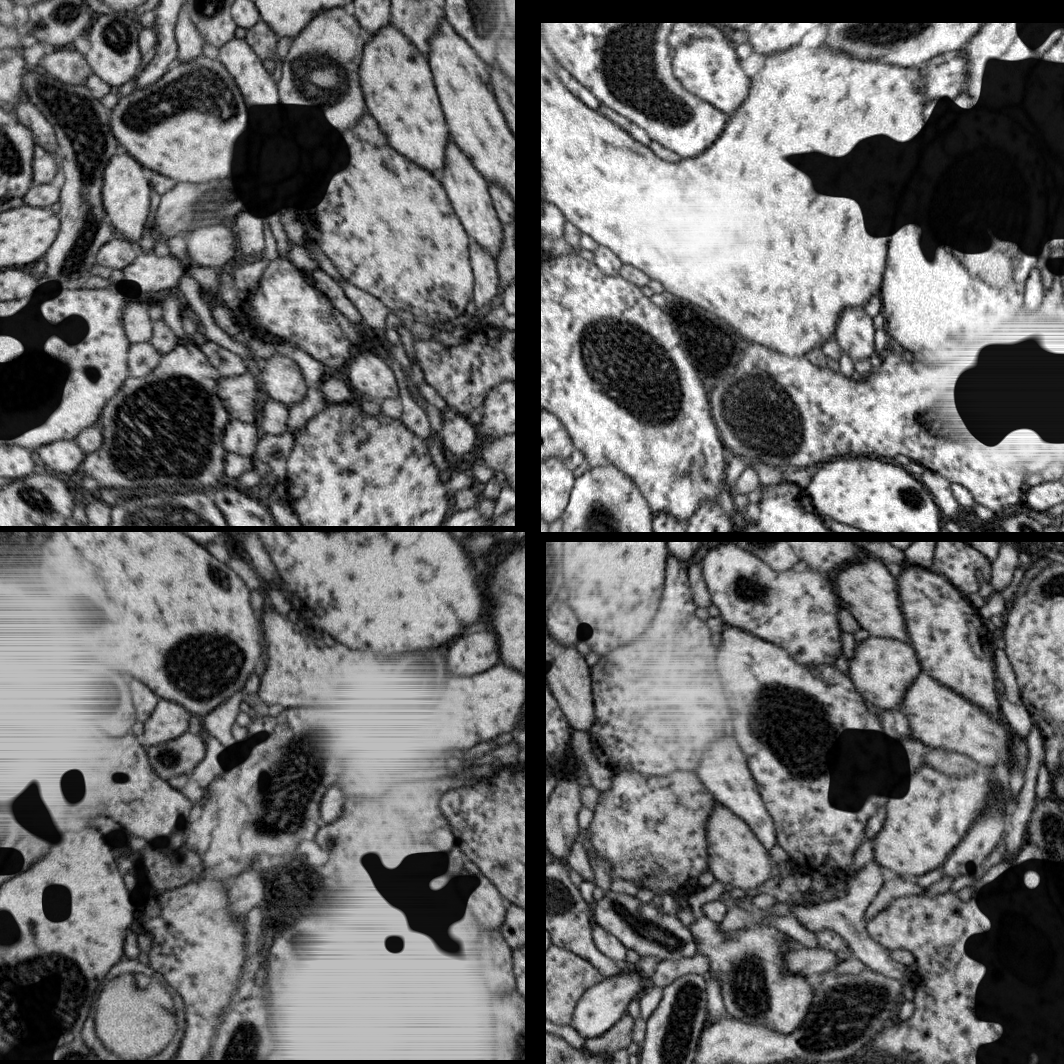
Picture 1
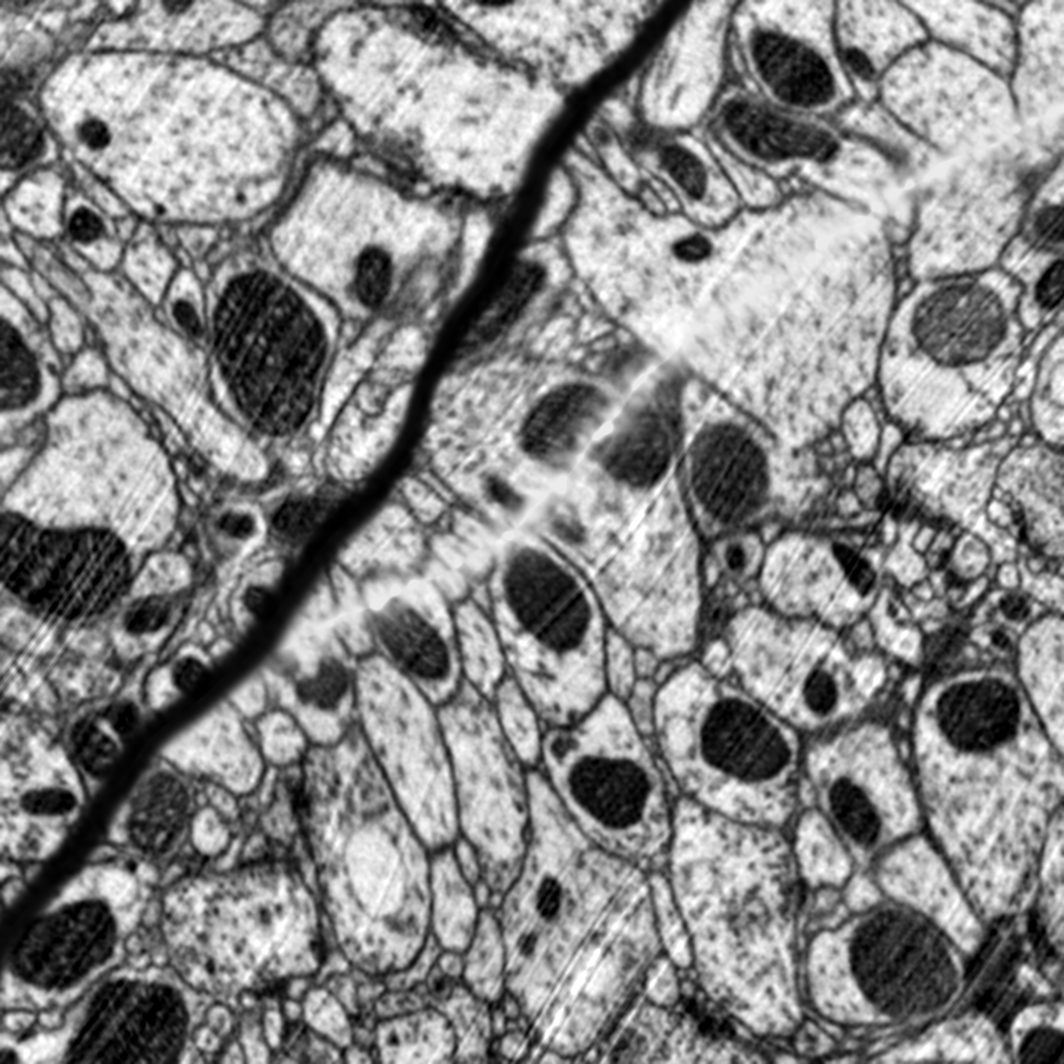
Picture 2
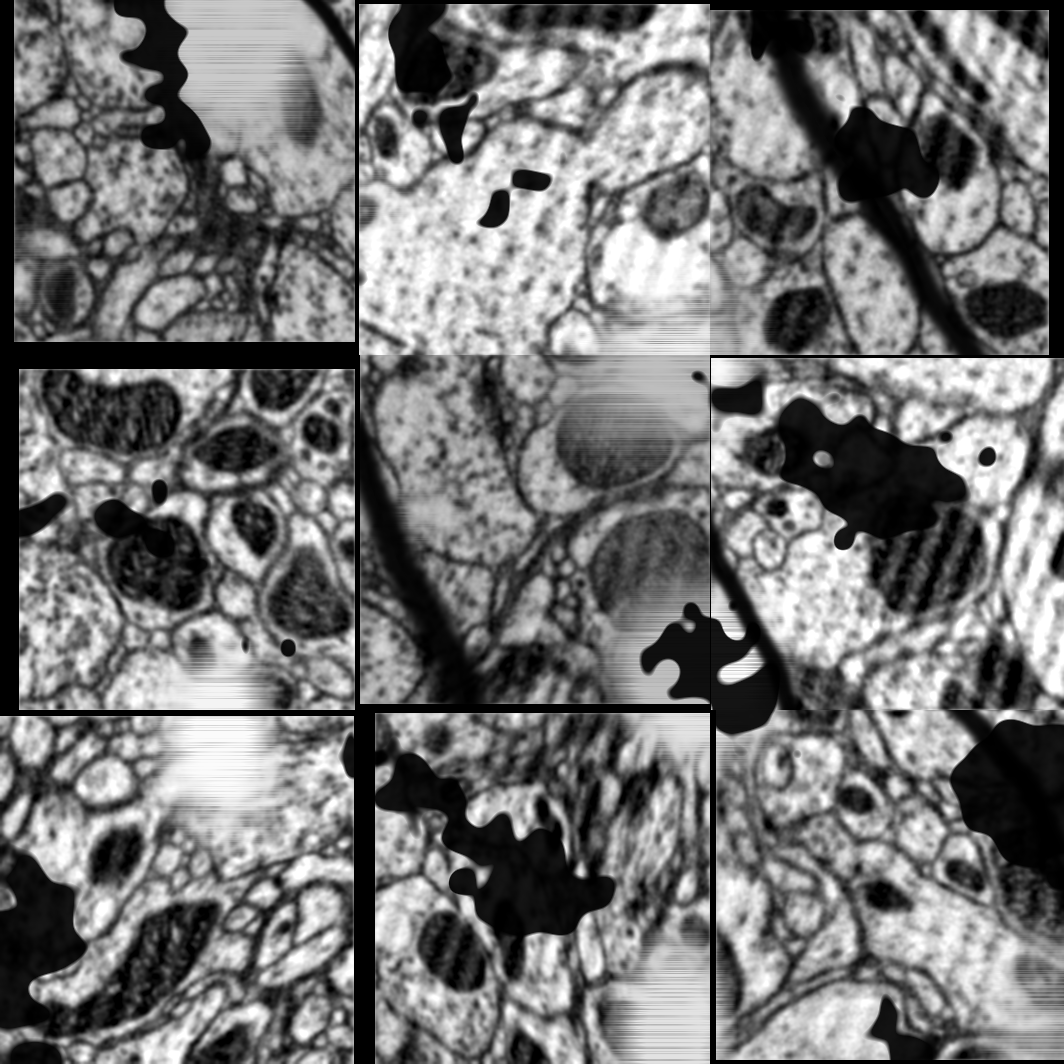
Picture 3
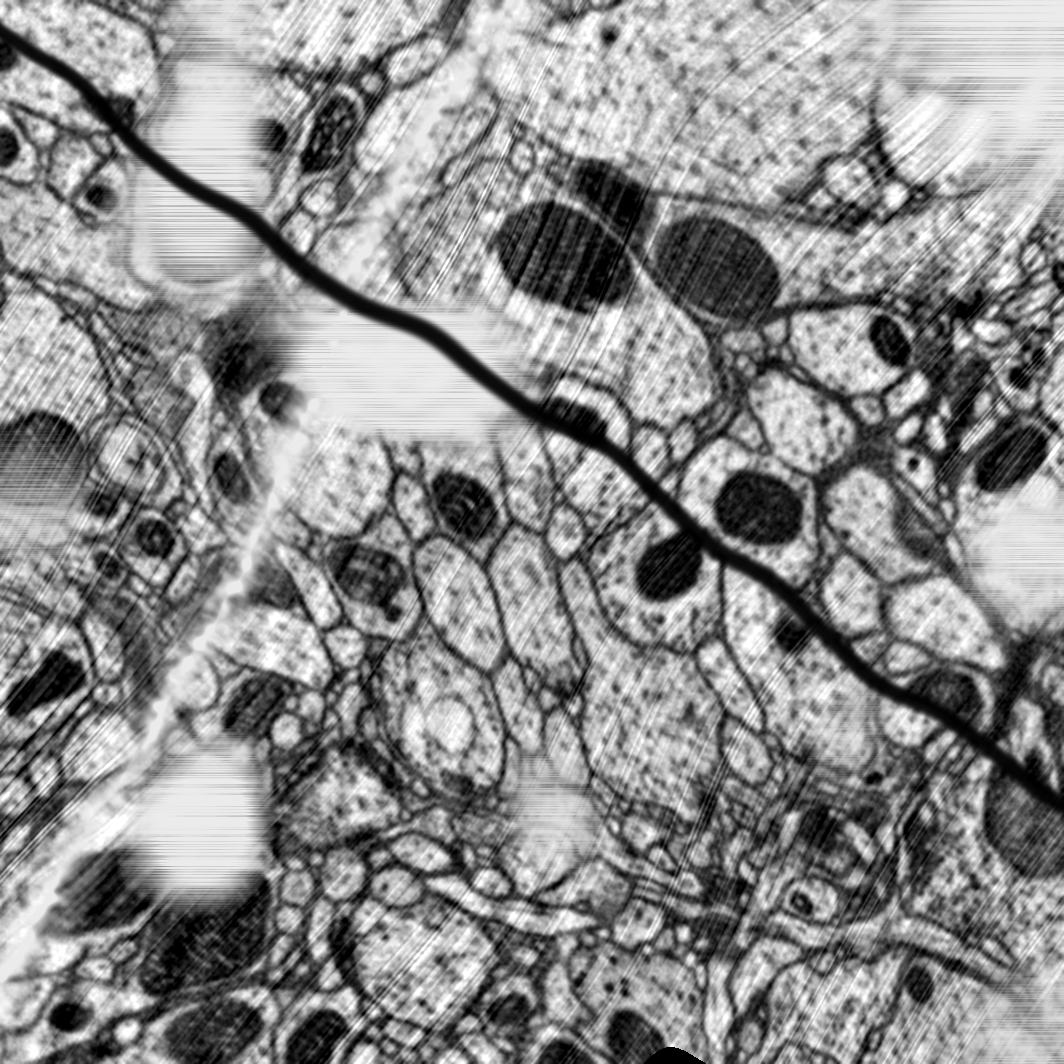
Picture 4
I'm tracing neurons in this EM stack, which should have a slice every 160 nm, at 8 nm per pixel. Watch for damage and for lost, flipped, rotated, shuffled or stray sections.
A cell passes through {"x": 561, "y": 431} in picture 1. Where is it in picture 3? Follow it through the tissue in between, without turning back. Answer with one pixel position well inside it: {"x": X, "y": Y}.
{"x": 901, "y": 84}

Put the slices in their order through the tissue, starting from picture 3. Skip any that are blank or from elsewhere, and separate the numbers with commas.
3, 2, 4, 1

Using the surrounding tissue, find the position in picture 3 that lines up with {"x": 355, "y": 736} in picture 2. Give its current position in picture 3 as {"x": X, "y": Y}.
{"x": 816, "y": 267}

